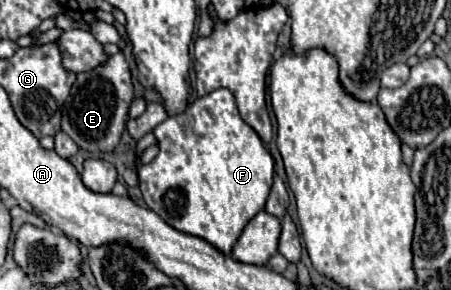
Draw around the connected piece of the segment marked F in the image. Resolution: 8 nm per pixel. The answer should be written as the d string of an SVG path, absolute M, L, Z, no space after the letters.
M217 88L203 98L197 98L183 114L167 118L153 130L159 154L151 164L139 170L139 188L147 208L157 212L169 226L199 236L229 254L245 224L265 208L275 172L275 160L265 148L259 134L239 116L235 96L227 88Z

